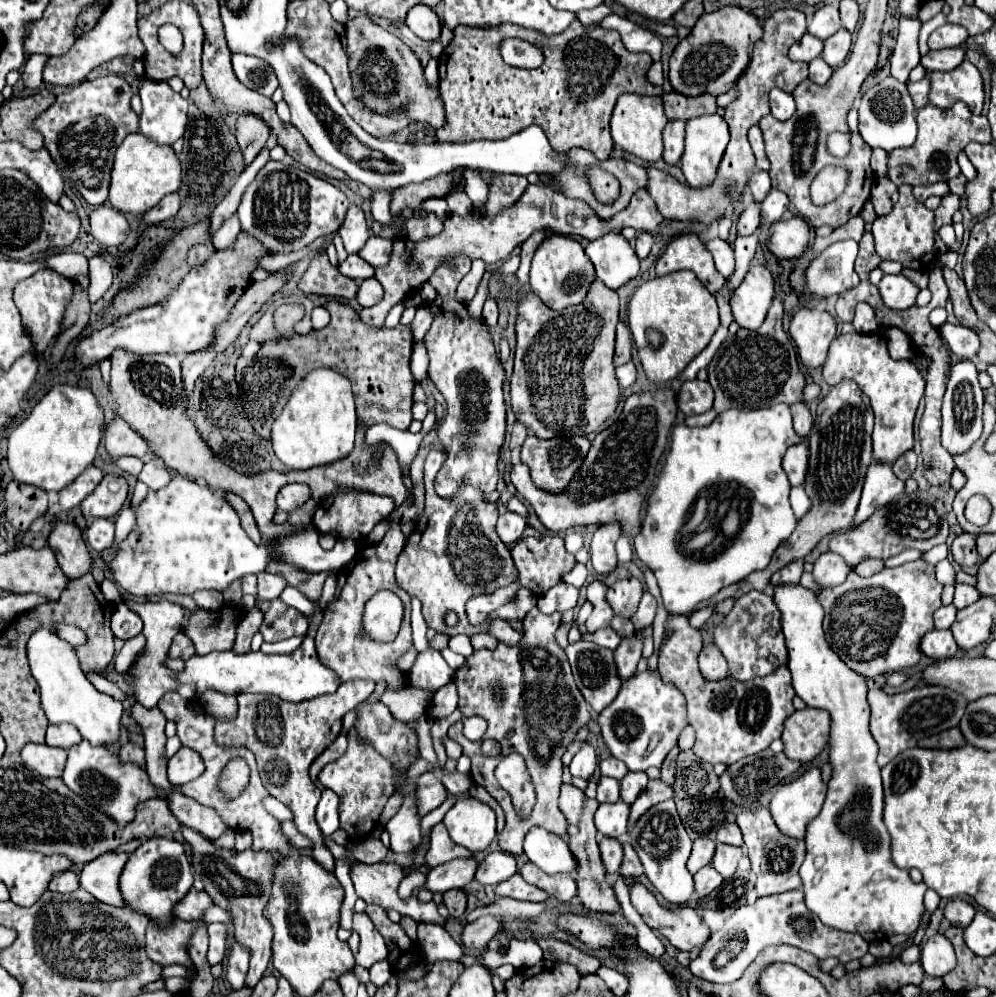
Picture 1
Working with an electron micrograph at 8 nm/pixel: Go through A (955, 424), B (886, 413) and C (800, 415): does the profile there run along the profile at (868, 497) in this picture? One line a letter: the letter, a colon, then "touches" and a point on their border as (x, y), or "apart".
A: apart
B: touches (881, 462)
C: apart

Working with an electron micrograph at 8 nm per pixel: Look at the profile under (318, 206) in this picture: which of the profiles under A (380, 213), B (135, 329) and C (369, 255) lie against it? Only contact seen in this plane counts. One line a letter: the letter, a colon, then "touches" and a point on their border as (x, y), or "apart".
A: apart
B: touches (256, 239)
C: apart

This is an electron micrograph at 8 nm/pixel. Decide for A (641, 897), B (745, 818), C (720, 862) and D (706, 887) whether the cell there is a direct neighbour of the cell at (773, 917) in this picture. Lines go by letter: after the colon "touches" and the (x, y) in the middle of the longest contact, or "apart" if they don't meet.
A: touches (705, 941)
B: touches (780, 892)
C: apart
D: apart

